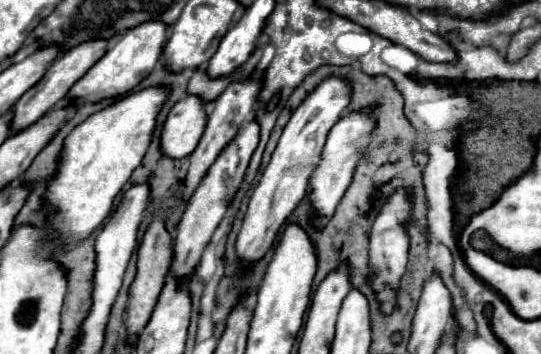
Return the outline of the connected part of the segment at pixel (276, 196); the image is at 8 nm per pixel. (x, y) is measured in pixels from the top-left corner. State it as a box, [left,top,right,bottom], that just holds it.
[236,78,352,276]

